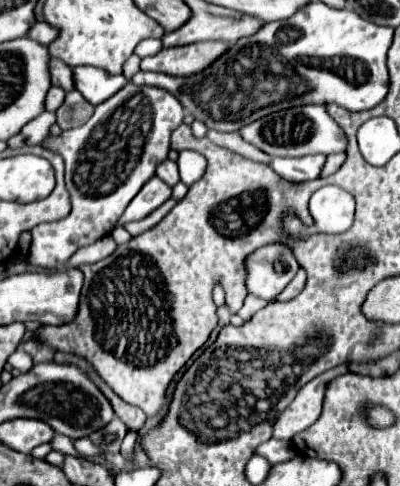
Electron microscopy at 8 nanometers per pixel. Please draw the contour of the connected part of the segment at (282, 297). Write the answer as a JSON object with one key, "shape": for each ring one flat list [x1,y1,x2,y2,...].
{"shape":[[300,268,293,278,293,280,286,286,286,288,277,297,279,301,288,301,295,298,304,288,307,279,306,271]]}

